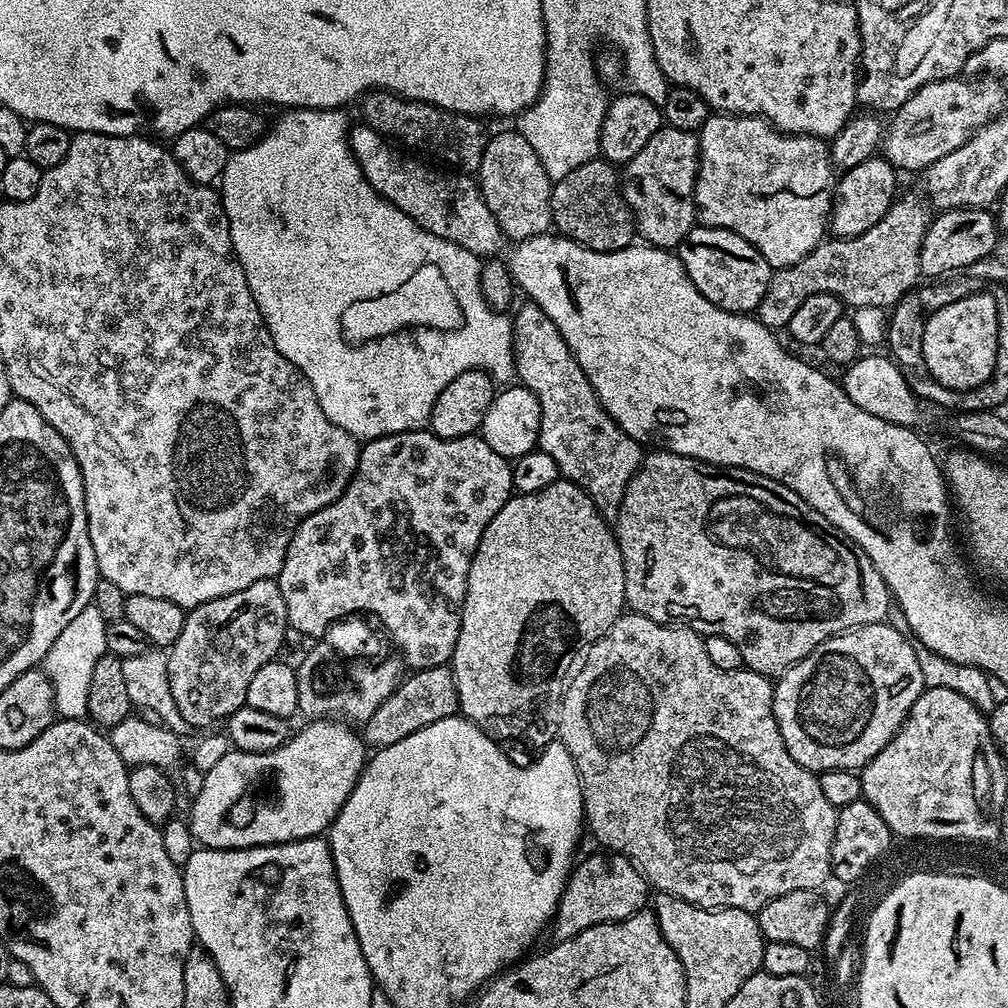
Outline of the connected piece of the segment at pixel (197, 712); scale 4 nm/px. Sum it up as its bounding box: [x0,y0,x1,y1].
[167,580,290,730]

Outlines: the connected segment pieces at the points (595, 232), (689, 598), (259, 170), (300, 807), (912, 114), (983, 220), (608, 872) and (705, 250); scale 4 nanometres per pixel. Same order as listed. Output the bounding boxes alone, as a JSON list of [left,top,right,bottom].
[[551,158,636,252],[614,450,890,678],[218,108,516,442],[190,720,366,850],[882,74,1005,173],[920,208,998,278],[550,851,650,941],[678,226,774,314]]

